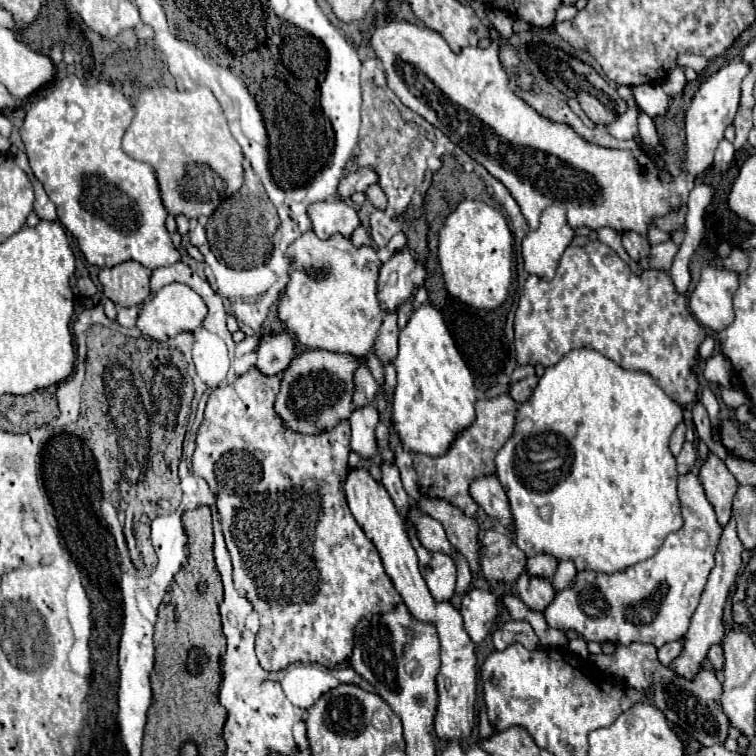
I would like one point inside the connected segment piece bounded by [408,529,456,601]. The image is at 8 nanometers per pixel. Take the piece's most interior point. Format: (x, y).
(439, 570)

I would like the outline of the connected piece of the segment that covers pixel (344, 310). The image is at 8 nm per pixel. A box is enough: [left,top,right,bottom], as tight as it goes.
[278,231,384,415]

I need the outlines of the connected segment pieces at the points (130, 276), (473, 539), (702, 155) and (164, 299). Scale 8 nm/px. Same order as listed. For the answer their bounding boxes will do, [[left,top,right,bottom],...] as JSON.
[[98,261,150,307],[420,499,480,573],[686,59,748,177],[138,283,208,341]]

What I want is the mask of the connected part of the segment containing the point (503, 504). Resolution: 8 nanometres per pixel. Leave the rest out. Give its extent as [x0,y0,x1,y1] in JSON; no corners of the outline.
[470,475,512,533]

